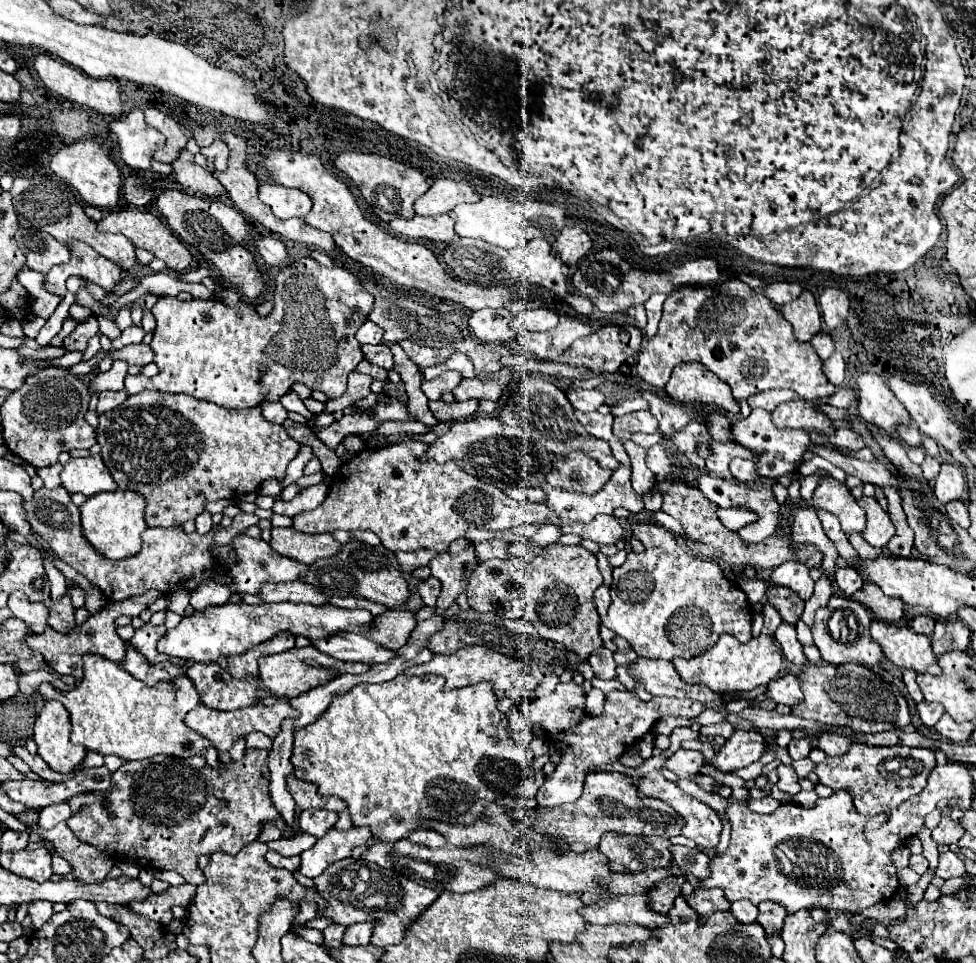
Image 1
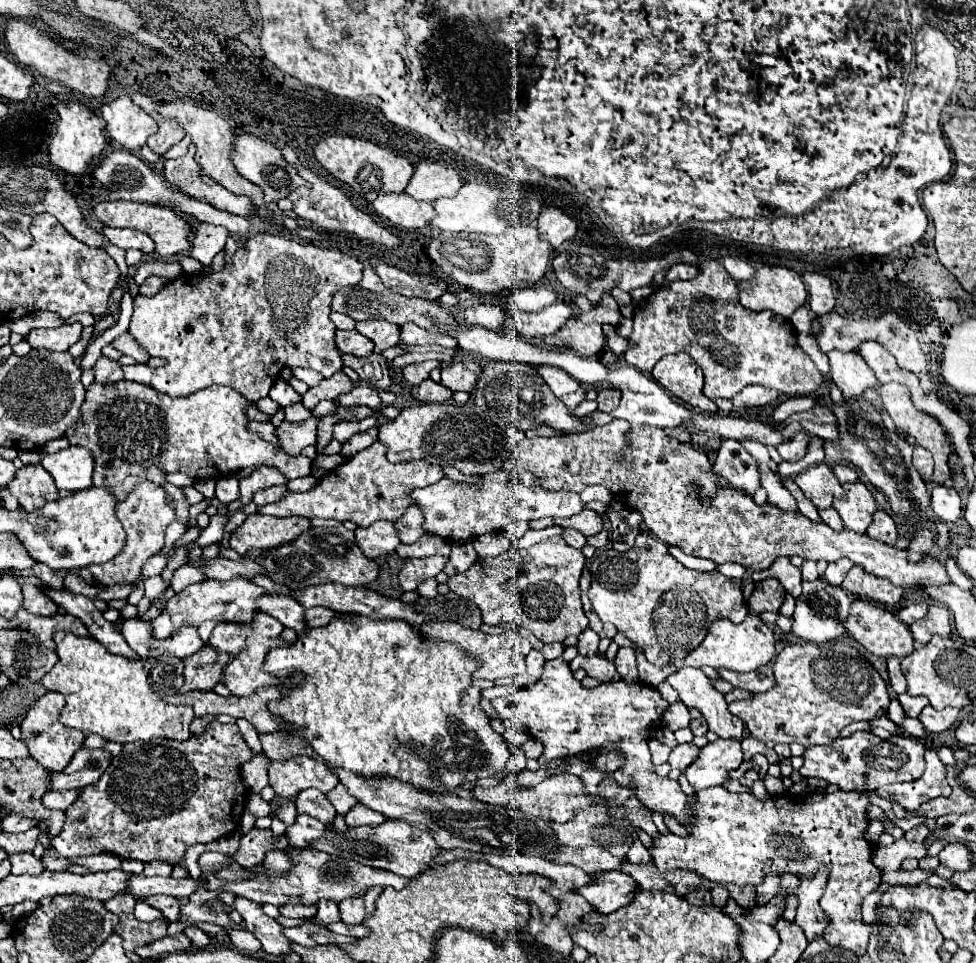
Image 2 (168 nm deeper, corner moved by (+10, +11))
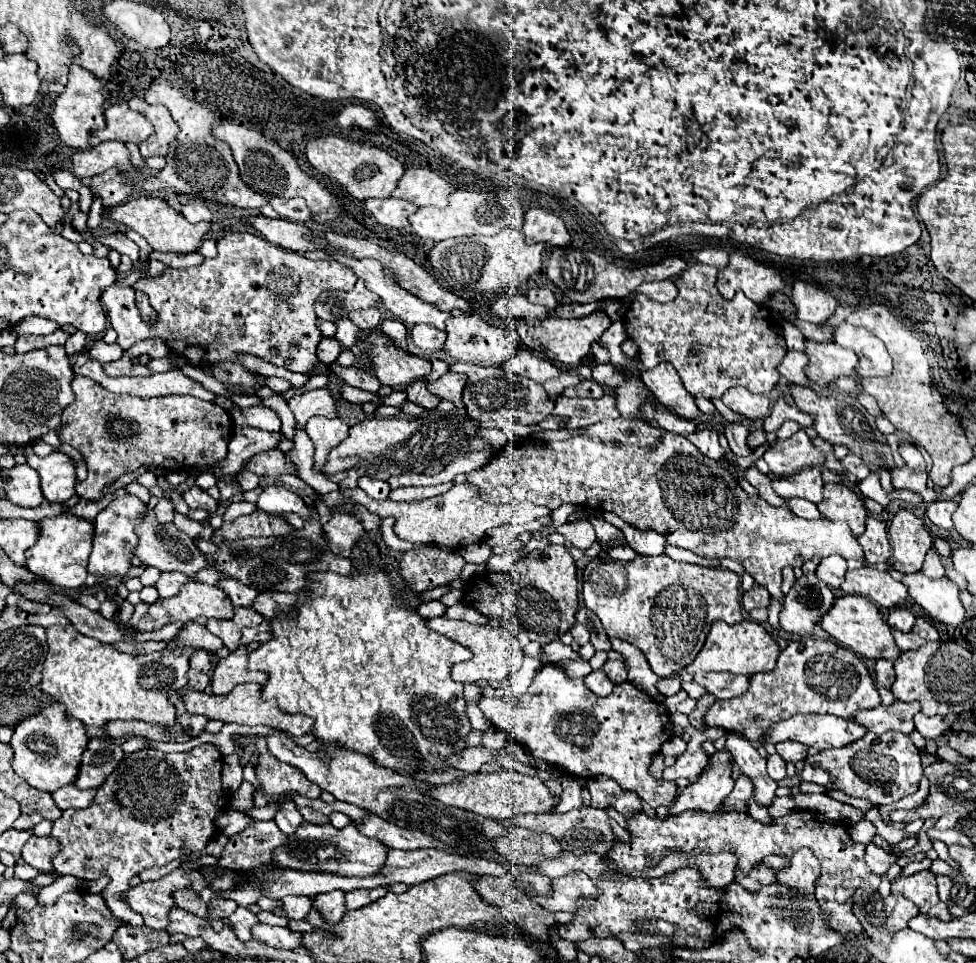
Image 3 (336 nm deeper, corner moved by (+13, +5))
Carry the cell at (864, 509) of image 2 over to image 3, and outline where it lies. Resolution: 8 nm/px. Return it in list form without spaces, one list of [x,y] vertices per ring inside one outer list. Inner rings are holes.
[[[845,483],[823,485],[823,501],[817,505],[823,517],[831,521],[845,521],[853,535],[861,535],[865,529],[867,509],[859,493]]]

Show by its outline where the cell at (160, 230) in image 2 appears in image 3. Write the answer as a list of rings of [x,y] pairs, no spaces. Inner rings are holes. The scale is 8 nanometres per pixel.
[[[139,197],[133,201],[127,201],[123,205],[115,205],[109,209],[109,219],[125,225],[127,229],[137,231],[147,239],[147,243],[161,253],[191,253],[199,249],[199,243],[203,235],[211,229],[209,223],[197,223],[191,225],[179,211],[169,207],[169,203],[161,197]]]

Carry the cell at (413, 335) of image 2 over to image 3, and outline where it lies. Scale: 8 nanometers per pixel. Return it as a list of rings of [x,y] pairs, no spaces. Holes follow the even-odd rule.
[[[415,325],[411,327],[411,341],[413,345],[421,351],[421,353],[439,353],[443,351],[445,347],[445,341],[447,341],[447,335],[431,325]]]

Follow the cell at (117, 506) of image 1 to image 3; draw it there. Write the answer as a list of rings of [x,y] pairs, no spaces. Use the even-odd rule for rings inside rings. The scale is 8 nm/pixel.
[[[69,511],[61,513],[51,519],[43,519],[37,523],[39,525],[39,539],[37,543],[27,549],[27,569],[51,585],[59,585],[65,589],[77,589],[85,585],[87,577],[87,559],[93,549],[93,531],[95,525],[83,517],[75,517]]]

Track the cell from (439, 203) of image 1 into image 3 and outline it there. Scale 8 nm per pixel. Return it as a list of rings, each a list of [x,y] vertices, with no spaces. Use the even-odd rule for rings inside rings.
[[[407,169],[399,179],[399,185],[393,197],[401,197],[405,201],[415,203],[417,207],[445,207],[453,187],[437,173],[429,169]]]

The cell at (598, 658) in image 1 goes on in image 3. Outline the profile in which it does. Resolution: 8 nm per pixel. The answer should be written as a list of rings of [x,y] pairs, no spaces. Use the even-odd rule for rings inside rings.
[[[575,625],[573,629],[571,629],[571,635],[573,635],[573,641],[579,645],[579,647],[583,647],[585,643],[589,643],[589,631],[587,631],[587,627],[585,625]]]

